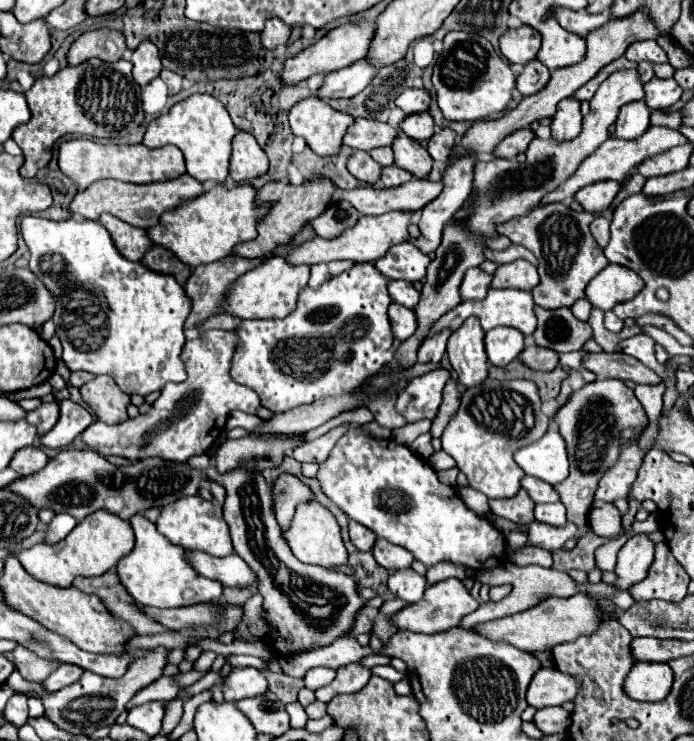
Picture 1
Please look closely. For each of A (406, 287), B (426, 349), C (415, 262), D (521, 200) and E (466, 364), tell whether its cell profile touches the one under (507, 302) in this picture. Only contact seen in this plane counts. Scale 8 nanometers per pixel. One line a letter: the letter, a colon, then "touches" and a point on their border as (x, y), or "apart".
A: apart
B: touches (441, 331)
C: apart
D: touches (441, 316)
E: touches (467, 318)

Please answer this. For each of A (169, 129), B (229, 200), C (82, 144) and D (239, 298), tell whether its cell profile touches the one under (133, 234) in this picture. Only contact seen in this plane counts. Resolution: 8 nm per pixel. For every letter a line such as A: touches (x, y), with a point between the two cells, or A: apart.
A: apart
B: touches (148, 237)
C: apart
D: apart

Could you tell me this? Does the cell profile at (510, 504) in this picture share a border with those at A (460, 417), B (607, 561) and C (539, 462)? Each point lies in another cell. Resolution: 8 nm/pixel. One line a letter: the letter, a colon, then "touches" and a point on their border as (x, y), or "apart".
A: touches (506, 497)
B: apart
C: apart

